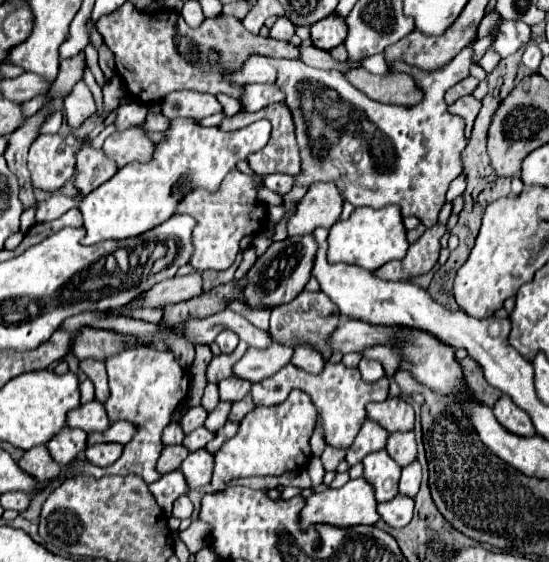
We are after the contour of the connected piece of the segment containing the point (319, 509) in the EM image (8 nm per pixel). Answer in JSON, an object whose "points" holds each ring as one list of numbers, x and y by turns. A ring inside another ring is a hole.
{"points":[[362,478,350,480,338,490,324,490,320,494,312,494,306,498,304,508,300,512,300,528,306,530,310,524,330,524,338,528,350,528,360,524,376,524,378,512,376,512,376,500,374,492,370,492,370,484,366,484]]}

